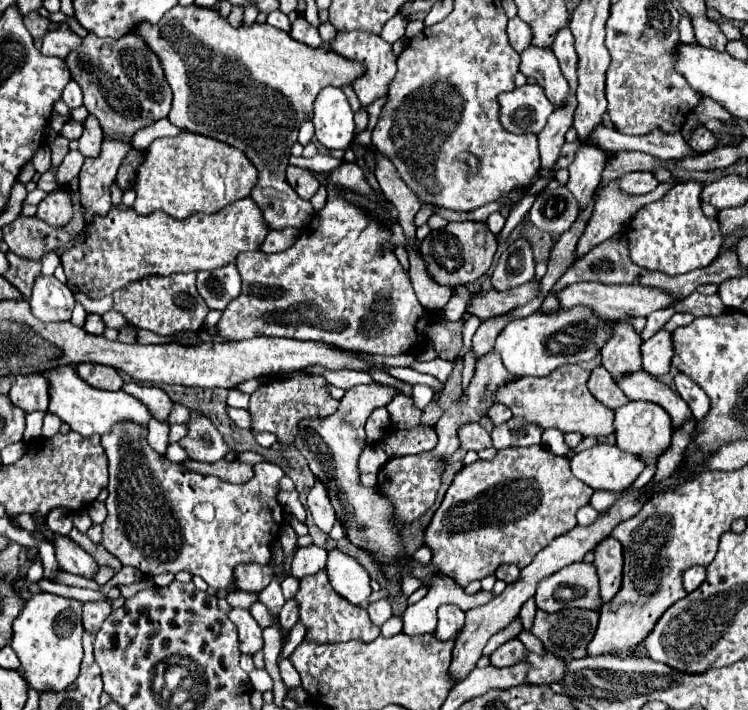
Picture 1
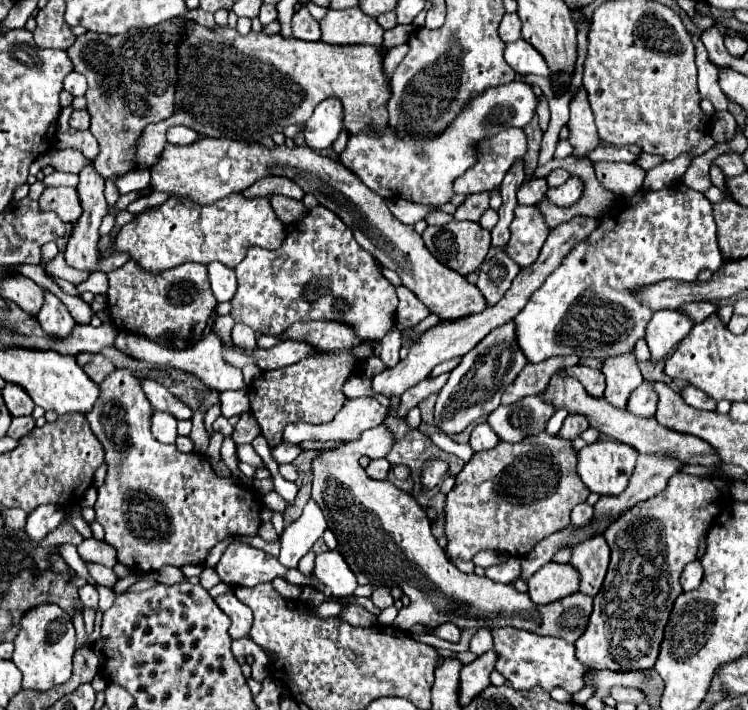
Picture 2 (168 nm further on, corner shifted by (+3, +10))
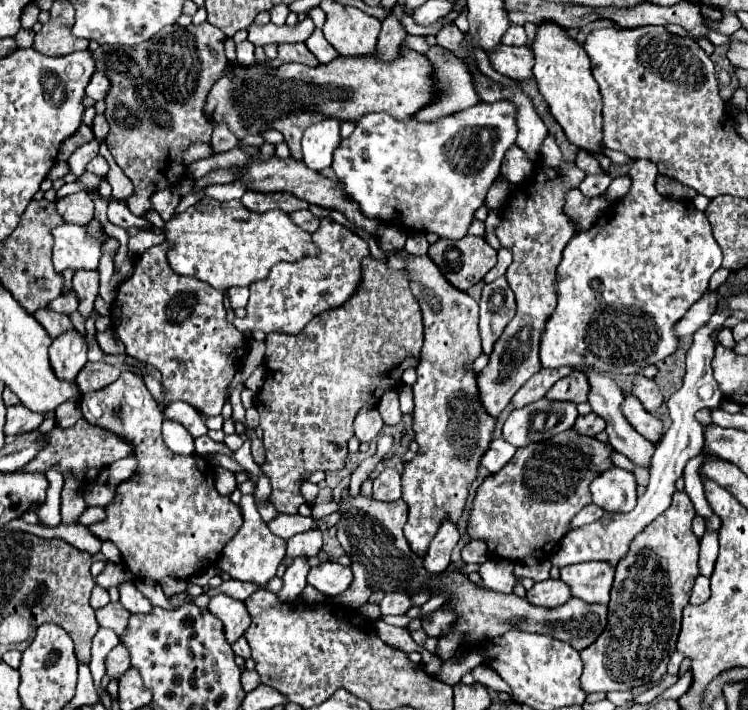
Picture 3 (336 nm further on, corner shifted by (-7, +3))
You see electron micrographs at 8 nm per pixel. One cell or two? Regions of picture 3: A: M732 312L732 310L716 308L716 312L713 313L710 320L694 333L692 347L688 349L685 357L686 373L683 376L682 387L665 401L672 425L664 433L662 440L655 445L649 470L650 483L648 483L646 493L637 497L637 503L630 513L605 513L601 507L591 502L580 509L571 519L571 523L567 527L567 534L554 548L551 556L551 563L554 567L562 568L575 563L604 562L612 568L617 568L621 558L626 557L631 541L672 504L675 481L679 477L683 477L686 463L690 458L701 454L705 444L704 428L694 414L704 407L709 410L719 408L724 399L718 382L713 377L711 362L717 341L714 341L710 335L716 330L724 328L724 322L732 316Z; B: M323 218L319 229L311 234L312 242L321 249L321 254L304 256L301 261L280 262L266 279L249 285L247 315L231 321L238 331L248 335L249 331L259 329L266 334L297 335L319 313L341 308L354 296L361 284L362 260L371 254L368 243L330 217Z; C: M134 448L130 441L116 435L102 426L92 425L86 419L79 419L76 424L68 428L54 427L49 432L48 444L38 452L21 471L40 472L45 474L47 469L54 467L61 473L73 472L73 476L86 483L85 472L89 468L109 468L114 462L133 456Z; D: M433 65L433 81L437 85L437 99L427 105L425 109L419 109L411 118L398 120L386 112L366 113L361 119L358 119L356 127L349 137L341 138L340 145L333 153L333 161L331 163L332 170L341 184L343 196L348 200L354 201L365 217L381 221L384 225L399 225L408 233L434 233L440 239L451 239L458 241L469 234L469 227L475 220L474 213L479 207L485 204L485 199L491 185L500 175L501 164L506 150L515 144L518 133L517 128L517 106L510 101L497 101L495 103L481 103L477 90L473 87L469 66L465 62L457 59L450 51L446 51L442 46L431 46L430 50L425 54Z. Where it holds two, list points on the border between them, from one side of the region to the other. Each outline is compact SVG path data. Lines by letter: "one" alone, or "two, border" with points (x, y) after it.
A: two, border (604, 511), (596, 520), (567, 532)
B: one
C: one
D: two, border (480, 102), (478, 101), (452, 114), (433, 120), (418, 120), (412, 116)

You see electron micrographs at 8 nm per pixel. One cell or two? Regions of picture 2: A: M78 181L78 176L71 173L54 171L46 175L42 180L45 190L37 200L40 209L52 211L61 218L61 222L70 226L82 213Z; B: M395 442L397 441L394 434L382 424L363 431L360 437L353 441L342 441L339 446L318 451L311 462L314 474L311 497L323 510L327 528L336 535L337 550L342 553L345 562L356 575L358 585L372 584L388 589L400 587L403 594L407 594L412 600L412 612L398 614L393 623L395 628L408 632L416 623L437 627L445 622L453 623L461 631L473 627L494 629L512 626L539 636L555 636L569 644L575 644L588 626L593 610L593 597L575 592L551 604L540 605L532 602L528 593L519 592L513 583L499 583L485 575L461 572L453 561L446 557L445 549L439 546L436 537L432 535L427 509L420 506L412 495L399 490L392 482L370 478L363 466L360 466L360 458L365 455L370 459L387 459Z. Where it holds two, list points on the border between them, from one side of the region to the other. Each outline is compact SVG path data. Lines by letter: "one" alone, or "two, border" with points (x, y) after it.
A: two, border (45, 187), (63, 185), (76, 188)
B: one

